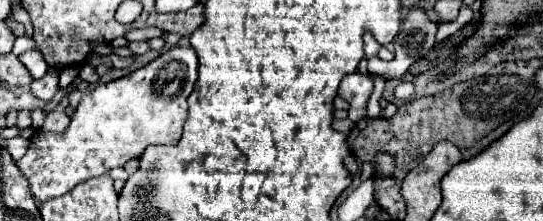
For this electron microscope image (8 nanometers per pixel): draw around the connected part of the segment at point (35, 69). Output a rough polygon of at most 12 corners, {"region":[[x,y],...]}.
{"region":[[37,50],[19,54],[33,78],[45,76],[45,64]]}

